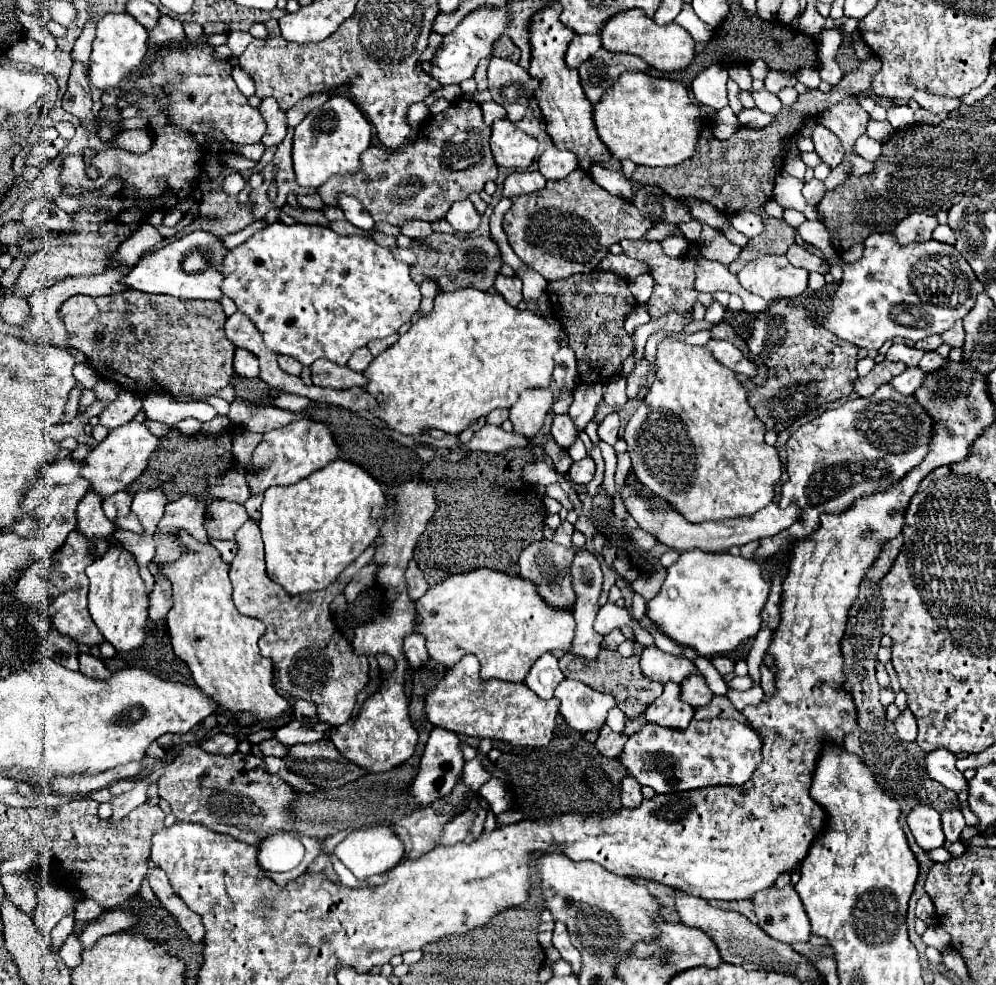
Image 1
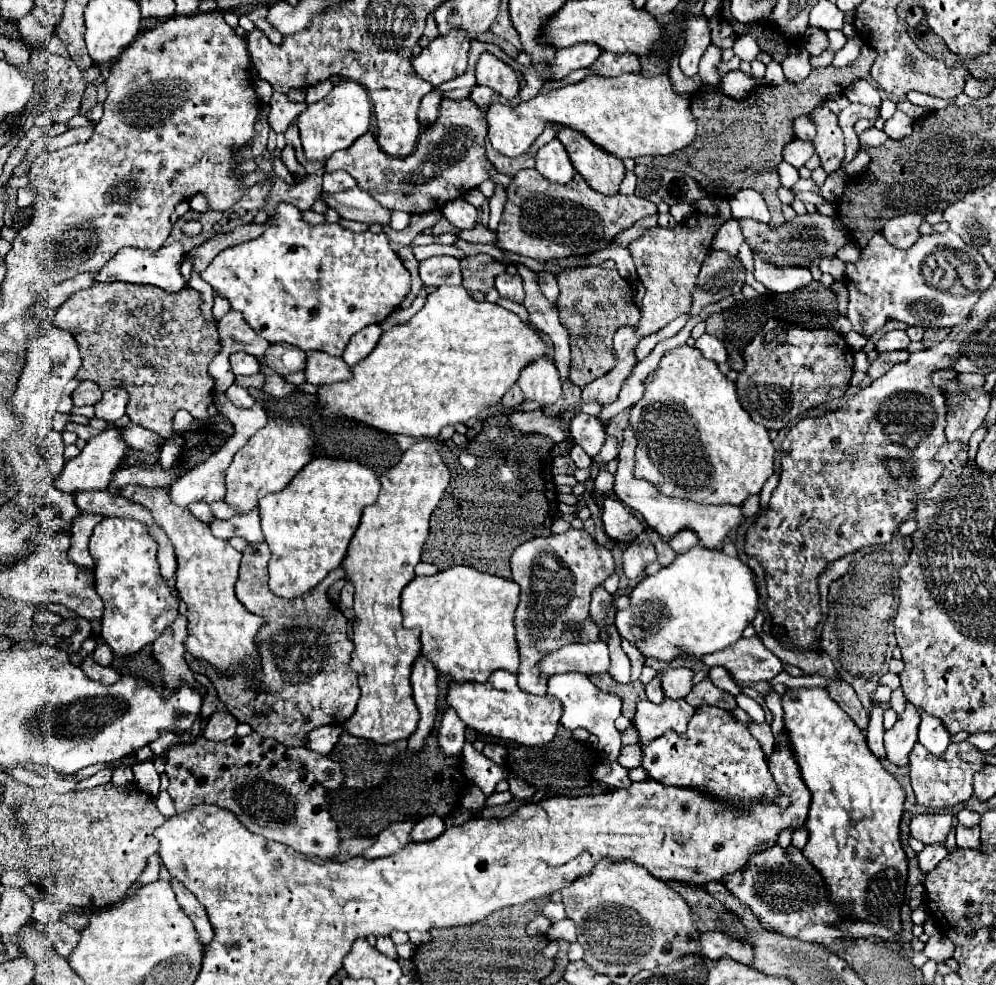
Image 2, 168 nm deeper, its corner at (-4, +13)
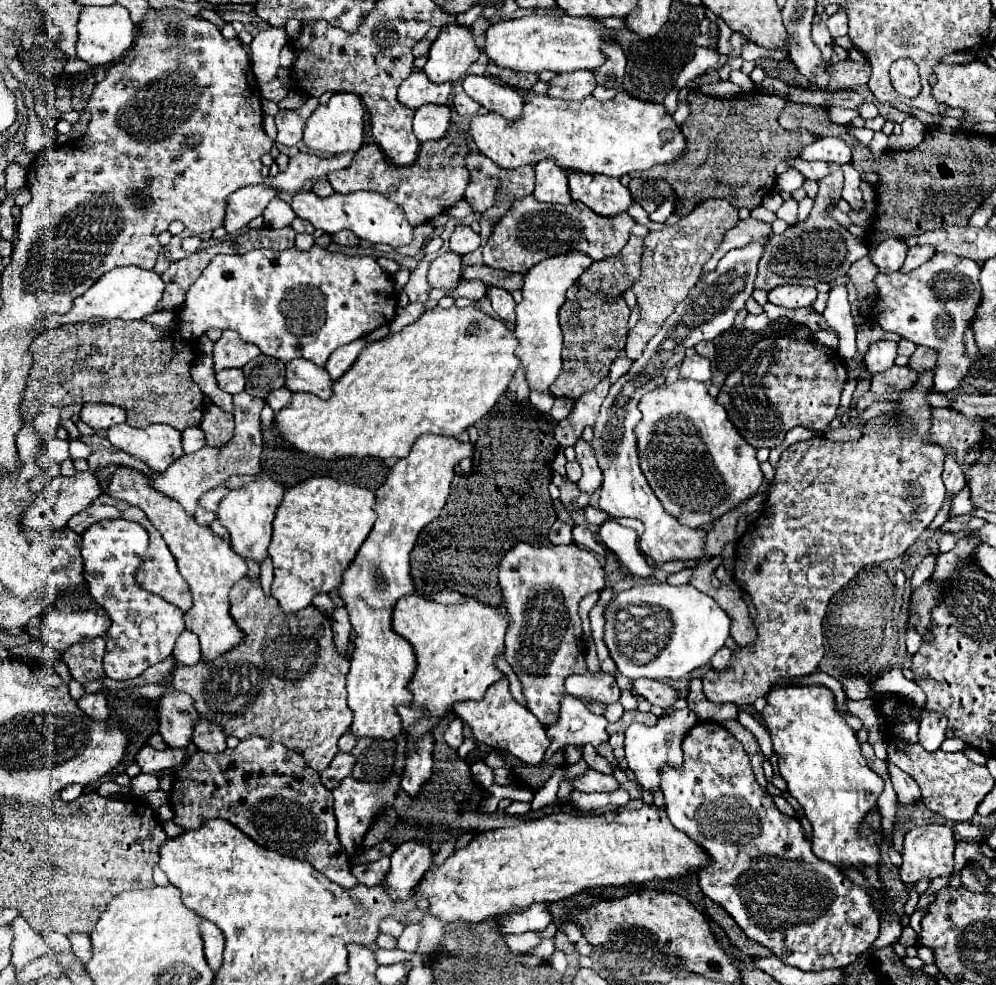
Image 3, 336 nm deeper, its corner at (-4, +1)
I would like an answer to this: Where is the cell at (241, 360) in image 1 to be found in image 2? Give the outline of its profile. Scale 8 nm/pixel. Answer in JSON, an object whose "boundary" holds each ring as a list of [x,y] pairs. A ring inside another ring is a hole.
{"boundary":[[[234,352],[230,356],[230,364],[232,364],[232,372],[236,376],[250,376],[250,374],[256,374],[260,370],[258,358],[254,358],[246,352]]]}

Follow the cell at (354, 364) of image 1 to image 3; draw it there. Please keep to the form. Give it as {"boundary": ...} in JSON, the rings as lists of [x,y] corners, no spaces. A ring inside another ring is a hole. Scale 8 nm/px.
{"boundary":[[[360,338],[360,340],[354,340],[354,344],[346,344],[342,348],[338,348],[338,352],[332,352],[330,354],[330,360],[324,364],[326,372],[330,374],[332,380],[340,378],[352,364],[354,360],[358,358],[358,354],[362,352],[362,348],[366,344],[370,344],[372,340],[366,340],[366,338]]]}

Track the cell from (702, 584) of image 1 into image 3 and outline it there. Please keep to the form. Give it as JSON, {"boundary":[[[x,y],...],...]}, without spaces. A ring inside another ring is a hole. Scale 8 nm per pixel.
{"boundary":[[[644,584],[624,590],[604,606],[604,620],[604,644],[610,652],[610,658],[616,662],[618,672],[630,680],[678,680],[694,668],[708,664],[714,652],[718,652],[730,636],[730,618],[726,612],[722,612],[714,598],[706,598],[706,594],[692,584]]]}

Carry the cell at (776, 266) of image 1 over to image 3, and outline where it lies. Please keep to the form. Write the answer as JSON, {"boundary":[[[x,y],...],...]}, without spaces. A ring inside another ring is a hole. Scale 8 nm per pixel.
{"boundary":[[[782,286],[768,292],[768,300],[784,308],[812,306],[816,300],[816,288],[812,286]]]}

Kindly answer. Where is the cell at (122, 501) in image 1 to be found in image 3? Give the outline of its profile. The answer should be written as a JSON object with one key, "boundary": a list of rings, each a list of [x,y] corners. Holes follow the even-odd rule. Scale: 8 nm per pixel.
{"boundary":[[[246,392],[234,394],[234,420],[236,432],[232,440],[222,448],[204,446],[194,454],[184,454],[170,468],[164,470],[162,476],[152,476],[156,488],[166,496],[174,496],[190,514],[194,514],[198,500],[204,492],[226,482],[226,478],[234,474],[256,474],[260,472],[260,452],[262,452],[262,432],[260,432],[260,410],[264,408],[262,398],[254,398]]]}

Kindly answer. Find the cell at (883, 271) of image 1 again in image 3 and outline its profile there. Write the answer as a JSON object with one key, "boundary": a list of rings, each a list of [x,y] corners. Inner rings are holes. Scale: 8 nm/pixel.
{"boundary":[[[934,254],[926,264],[910,274],[878,274],[878,300],[870,318],[884,330],[896,332],[914,344],[928,346],[938,352],[934,370],[934,390],[950,392],[966,376],[970,368],[968,350],[964,344],[964,330],[978,306],[978,272],[976,262],[954,254]]]}

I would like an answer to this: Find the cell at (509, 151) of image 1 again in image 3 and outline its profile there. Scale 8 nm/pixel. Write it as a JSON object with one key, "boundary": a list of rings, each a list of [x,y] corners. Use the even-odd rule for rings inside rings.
{"boundary":[[[618,92],[618,96],[608,102],[598,102],[594,96],[588,96],[582,102],[534,96],[524,102],[524,110],[516,120],[506,120],[494,112],[474,116],[468,134],[486,158],[506,170],[552,158],[566,172],[620,178],[634,170],[648,170],[656,164],[666,164],[684,150],[684,136],[672,116],[666,114],[664,106],[634,100],[626,92]],[[552,122],[564,122],[564,142],[556,138],[554,130],[550,130]]]}

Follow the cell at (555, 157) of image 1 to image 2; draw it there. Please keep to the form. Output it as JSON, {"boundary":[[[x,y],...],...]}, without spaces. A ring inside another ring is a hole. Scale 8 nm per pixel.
{"boundary":[[[556,138],[538,150],[536,170],[550,182],[558,182],[558,184],[570,182],[572,174],[574,174],[570,156],[568,156],[566,148]]]}

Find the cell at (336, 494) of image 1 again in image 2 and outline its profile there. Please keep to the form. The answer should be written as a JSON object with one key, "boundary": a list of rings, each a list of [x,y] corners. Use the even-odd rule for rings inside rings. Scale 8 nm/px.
{"boundary":[[[320,456],[308,462],[284,490],[266,494],[260,500],[260,518],[266,544],[272,552],[268,562],[270,590],[282,598],[296,598],[314,588],[318,582],[322,582],[330,570],[338,568],[346,558],[346,548],[360,524],[362,508],[376,502],[378,492],[380,492],[380,478],[372,468],[352,460]]]}

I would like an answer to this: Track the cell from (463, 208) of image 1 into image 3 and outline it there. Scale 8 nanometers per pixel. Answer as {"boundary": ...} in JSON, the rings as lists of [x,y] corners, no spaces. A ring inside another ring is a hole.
{"boundary":[[[458,226],[450,236],[450,250],[454,254],[470,254],[480,246],[480,236],[470,226]]]}

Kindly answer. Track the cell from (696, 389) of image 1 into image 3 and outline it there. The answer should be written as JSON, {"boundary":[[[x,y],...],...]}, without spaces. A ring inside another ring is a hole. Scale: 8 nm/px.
{"boundary":[[[678,380],[672,386],[656,388],[644,394],[638,404],[642,420],[636,426],[640,468],[654,490],[656,498],[662,502],[666,512],[674,516],[680,524],[690,528],[702,528],[712,524],[744,500],[748,500],[762,486],[760,462],[756,460],[756,450],[738,436],[738,430],[730,424],[726,410],[712,398],[704,384],[694,380]]]}

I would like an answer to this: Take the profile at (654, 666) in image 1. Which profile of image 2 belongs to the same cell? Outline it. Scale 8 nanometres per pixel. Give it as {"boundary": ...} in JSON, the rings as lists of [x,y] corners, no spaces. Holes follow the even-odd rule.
{"boundary":[[[658,670],[656,672],[656,676],[646,684],[646,694],[648,694],[648,698],[652,700],[652,702],[662,702],[662,698],[664,698],[664,692],[662,692],[662,670]]]}

